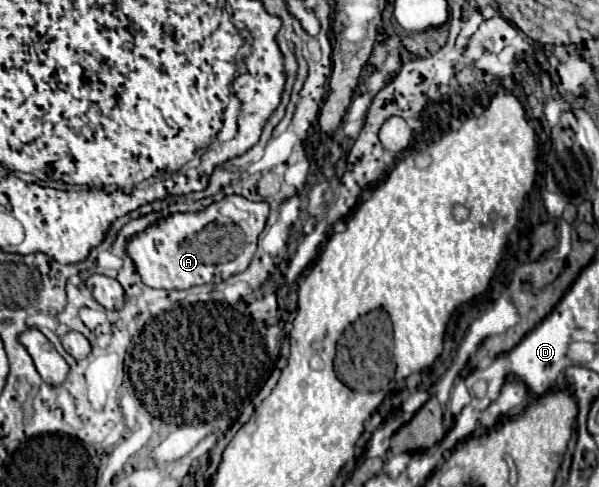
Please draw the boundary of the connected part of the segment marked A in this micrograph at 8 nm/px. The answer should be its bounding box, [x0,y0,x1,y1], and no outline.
[127,195,267,291]

